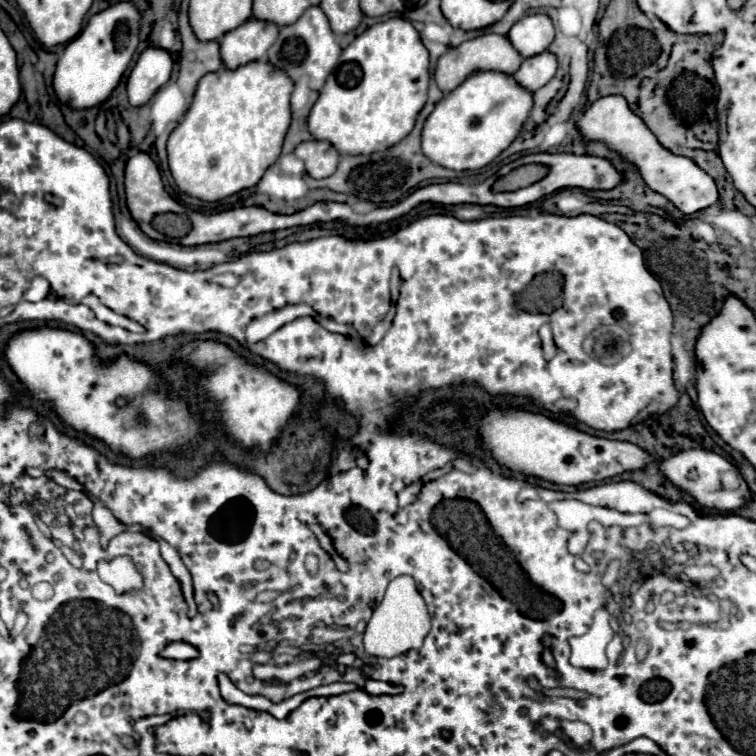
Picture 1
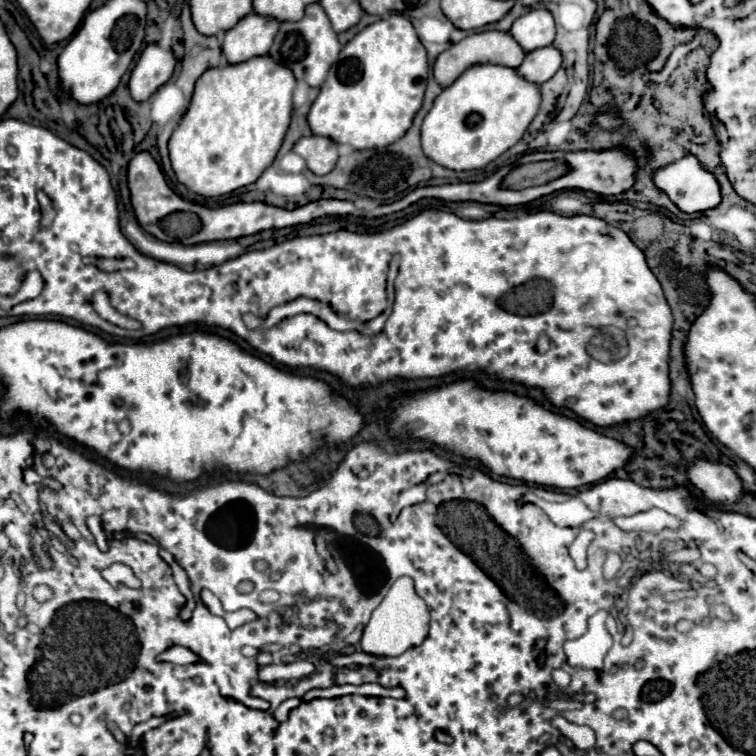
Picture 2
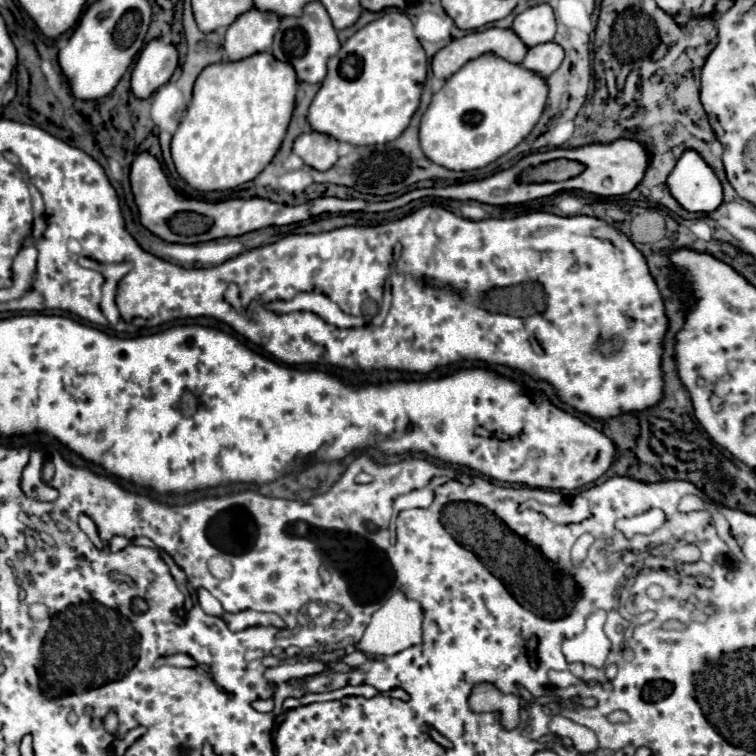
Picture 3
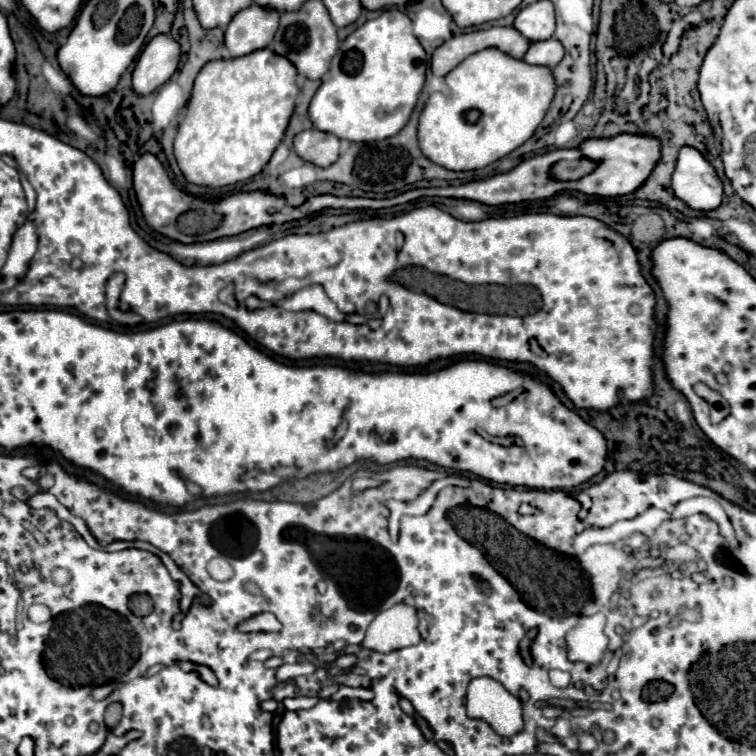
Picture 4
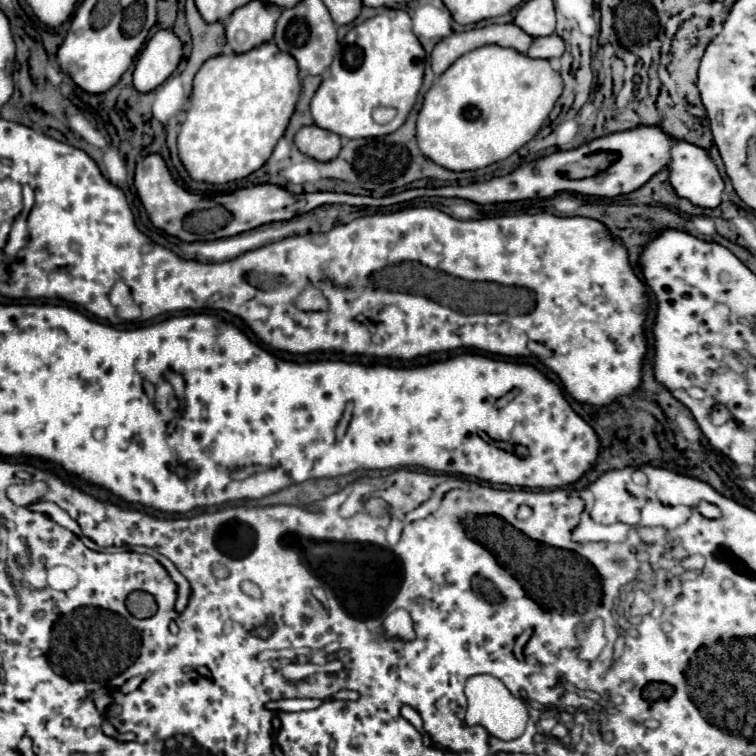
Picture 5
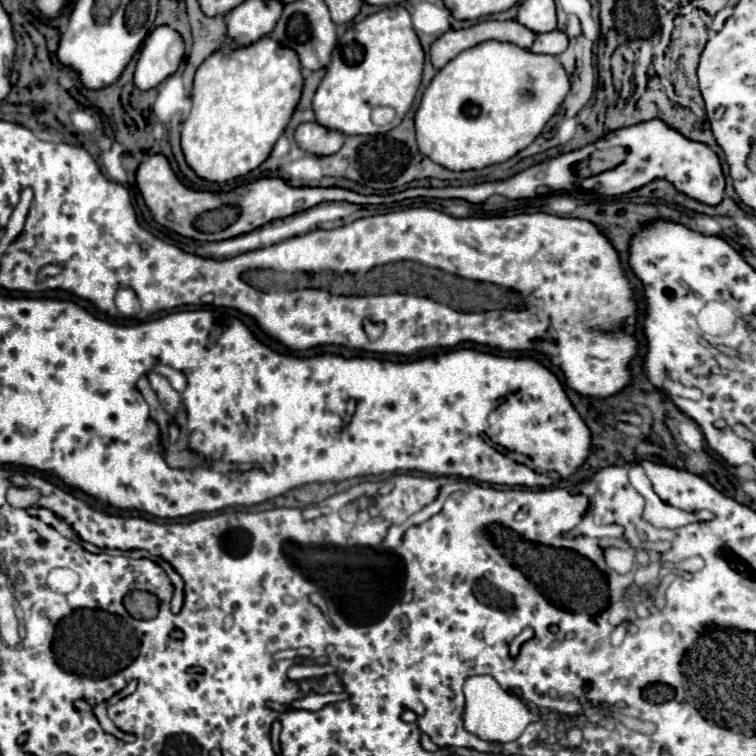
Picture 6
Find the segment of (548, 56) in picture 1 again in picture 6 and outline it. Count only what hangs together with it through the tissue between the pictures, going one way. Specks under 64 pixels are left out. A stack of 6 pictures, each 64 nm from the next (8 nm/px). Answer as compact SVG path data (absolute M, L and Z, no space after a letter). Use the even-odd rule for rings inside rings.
M552 30L552 32L544 32L544 34L536 34L536 40L532 44L532 52L544 52L544 54L556 54L560 56L560 52L564 52L564 48L568 48L568 36L562 30Z

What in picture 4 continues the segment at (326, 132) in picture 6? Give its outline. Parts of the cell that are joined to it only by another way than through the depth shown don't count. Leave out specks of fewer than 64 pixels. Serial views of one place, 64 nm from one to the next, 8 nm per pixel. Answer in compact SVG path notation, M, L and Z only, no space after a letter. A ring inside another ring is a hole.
M316 128L302 130L294 136L294 150L300 158L314 162L316 166L328 166L338 160L340 138Z

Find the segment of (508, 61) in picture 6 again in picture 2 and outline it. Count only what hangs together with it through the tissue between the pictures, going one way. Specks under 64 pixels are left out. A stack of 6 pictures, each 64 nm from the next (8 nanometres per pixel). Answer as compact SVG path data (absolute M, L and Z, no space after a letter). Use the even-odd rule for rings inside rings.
M474 64L436 96L422 122L422 150L430 160L450 170L484 168L524 136L540 102L540 86L522 78L518 70L500 64Z

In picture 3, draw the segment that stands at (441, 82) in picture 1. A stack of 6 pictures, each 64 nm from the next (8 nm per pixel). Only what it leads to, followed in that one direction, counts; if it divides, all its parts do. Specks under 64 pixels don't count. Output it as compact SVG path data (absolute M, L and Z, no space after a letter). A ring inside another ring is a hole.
M488 28L472 32L448 42L442 50L438 50L432 58L432 72L436 78L446 80L468 60L484 52L494 52L504 60L520 64L528 52L528 46L510 28Z

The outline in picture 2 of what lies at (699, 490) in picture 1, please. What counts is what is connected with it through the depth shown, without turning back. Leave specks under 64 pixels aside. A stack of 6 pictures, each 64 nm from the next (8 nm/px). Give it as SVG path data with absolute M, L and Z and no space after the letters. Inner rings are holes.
M698 460L688 466L690 482L712 502L732 504L742 496L742 482L730 466L712 460Z

